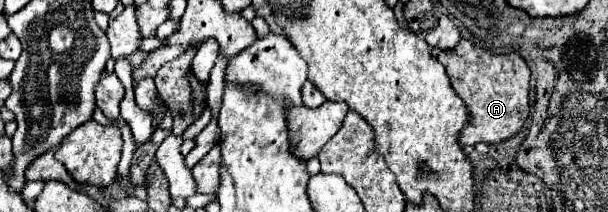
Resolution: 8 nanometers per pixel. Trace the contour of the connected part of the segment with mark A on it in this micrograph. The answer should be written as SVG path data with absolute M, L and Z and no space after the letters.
M462 39L460 45L440 51L432 49L432 55L444 65L450 75L454 91L466 103L470 121L460 131L460 145L476 145L476 143L500 143L520 131L528 117L528 83L530 69L518 53L510 55L492 55L472 41Z

